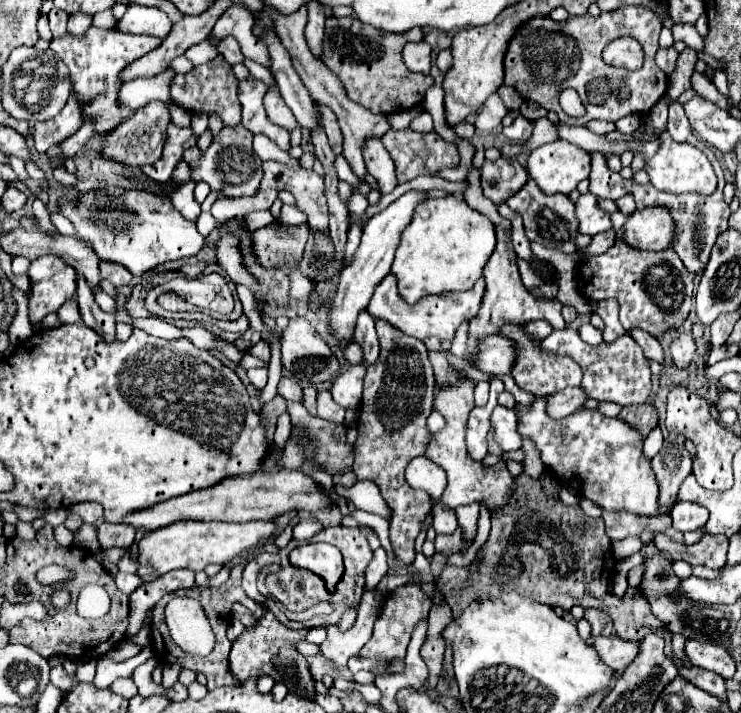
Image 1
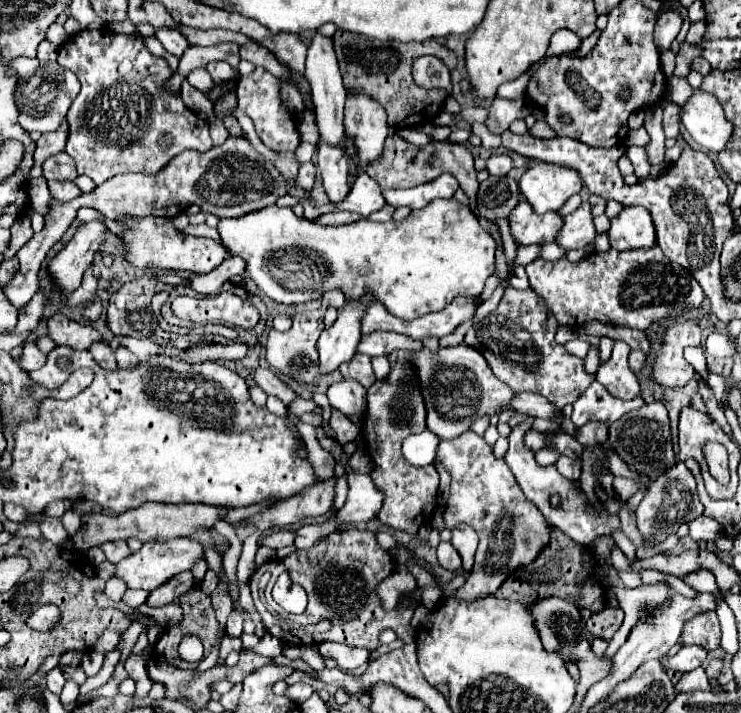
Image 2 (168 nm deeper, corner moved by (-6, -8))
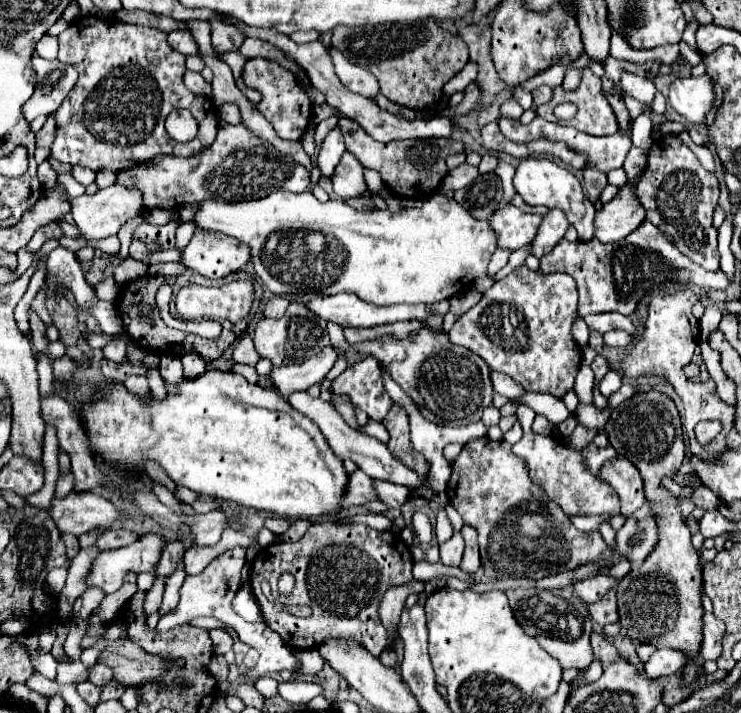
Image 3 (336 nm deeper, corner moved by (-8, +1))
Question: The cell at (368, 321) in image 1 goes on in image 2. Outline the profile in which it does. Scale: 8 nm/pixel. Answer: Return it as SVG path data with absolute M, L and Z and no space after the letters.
M374 356L374 358L372 358L372 366L374 366L374 372L376 372L378 378L384 378L384 376L390 372L388 358L384 358L384 356Z

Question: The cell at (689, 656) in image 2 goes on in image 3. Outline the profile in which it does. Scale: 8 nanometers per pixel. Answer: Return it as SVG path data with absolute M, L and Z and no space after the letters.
M658 649L652 653L648 663L644 663L644 673L648 673L650 679L662 679L666 675L676 673L682 665L684 665L684 657L680 651Z

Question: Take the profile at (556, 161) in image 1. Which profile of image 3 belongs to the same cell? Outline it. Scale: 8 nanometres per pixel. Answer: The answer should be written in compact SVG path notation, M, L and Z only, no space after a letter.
M524 159L520 161L516 175L514 175L514 189L516 193L524 199L526 205L536 207L536 205L544 205L548 209L562 209L570 221L570 225L574 225L578 229L578 237L580 241L590 241L592 239L592 217L596 213L594 205L586 199L580 181L562 165L550 161L550 159Z

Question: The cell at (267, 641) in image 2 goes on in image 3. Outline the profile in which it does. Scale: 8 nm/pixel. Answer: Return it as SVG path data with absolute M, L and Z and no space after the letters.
M210 629L210 639L214 641L214 651L218 655L226 655L232 649L232 637L222 629Z

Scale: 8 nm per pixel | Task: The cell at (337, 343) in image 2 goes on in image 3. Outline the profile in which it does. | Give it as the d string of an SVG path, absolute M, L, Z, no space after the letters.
M328 345L314 359L308 359L300 365L276 367L268 373L268 377L272 381L272 387L280 395L290 395L294 391L306 391L314 383L322 381L334 363L336 363L336 351Z

